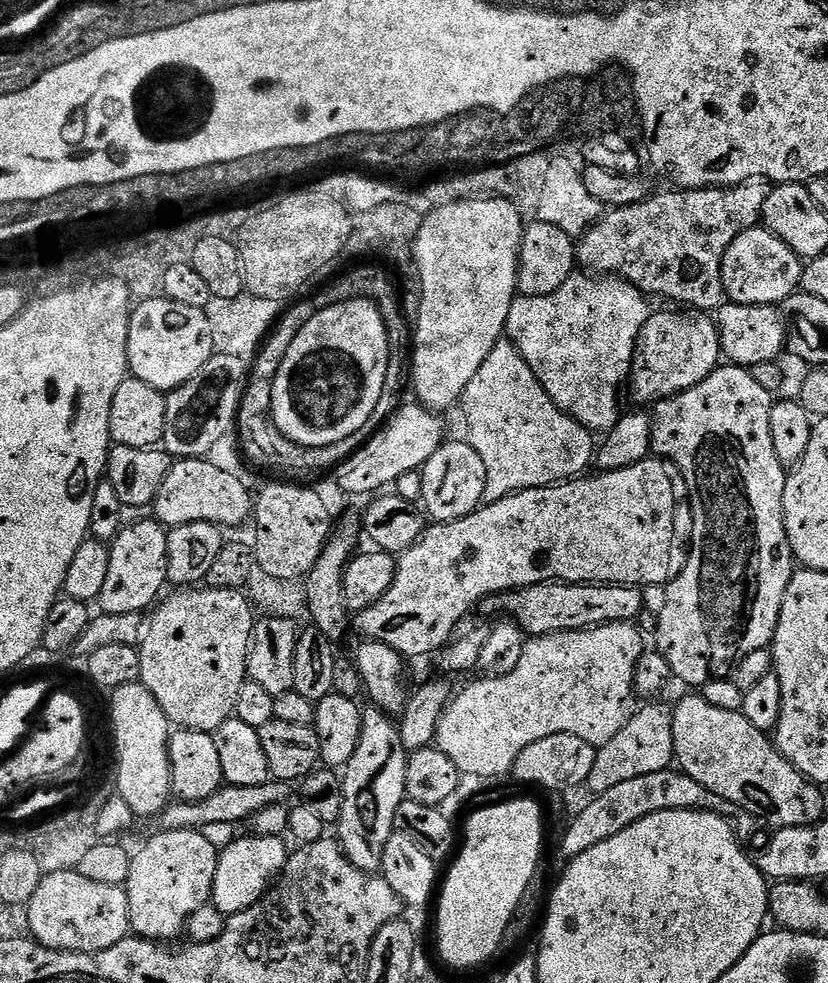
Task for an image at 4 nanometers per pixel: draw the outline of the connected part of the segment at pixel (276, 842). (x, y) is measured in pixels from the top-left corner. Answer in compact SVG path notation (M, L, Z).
M248 834L245 840L236 840L228 849L219 853L216 862L216 878L212 887L210 903L221 917L227 918L245 912L255 906L269 891L273 882L283 873L288 863L290 848L279 836L257 836Z

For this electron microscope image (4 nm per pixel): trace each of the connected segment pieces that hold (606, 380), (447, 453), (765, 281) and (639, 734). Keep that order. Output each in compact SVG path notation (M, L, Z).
M573 274L554 294L549 296L517 295L510 306L507 339L526 358L538 382L567 416L574 418L593 434L607 434L619 422L620 391L625 391L636 362L640 331L650 315L649 297L639 288L619 278L597 278L592 274Z
M466 440L447 441L431 456L422 469L424 475L425 507L430 508L429 517L435 523L449 524L460 521L476 512L485 501L484 494L488 485L486 464L482 456Z
M764 226L746 230L724 255L724 290L734 304L783 305L797 295L804 279L804 264L786 242Z
M646 704L641 712L637 711L626 727L615 735L610 742L596 753L596 762L587 780L593 795L600 795L606 790L628 782L644 774L667 771L675 759L672 708Z

